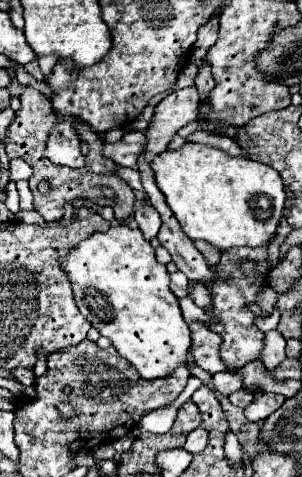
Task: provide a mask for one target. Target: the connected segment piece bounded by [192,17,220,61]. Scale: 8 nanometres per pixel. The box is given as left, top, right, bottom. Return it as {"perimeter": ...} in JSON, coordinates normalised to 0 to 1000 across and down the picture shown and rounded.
{"perimeter":[[[695,36],[689,48],[675,57],[662,57],[656,86],[649,86],[642,103],[636,103],[636,119],[649,128],[669,128],[682,119],[682,107],[715,90],[715,82],[722,82],[722,57],[728,57],[722,48],[728,48],[722,36]]]}

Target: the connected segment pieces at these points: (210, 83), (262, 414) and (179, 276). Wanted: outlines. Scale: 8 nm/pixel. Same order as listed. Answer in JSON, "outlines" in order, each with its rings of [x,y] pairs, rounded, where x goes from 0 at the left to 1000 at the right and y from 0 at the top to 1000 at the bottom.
{"outlines":[[[[675,128],[675,136],[662,140],[662,153],[656,153],[656,161],[649,161],[649,187],[656,187],[656,195],[662,195],[669,216],[689,216],[682,208],[689,208],[689,195],[709,187],[709,178],[715,178],[715,174],[709,174],[695,136]]],[[[854,824],[841,841],[808,857],[821,883],[874,883],[894,866],[907,866],[940,845],[940,832],[907,824]]],[[[583,568],[583,572],[563,577],[563,606],[570,606],[570,614],[589,627],[603,627],[603,623],[623,618],[623,593],[629,589],[623,589],[623,581],[603,568]]]]}

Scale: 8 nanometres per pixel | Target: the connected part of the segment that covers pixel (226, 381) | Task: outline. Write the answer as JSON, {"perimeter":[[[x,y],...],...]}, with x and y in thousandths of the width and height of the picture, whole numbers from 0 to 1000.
{"perimeter":[[[735,778],[735,782],[715,782],[702,795],[709,795],[709,816],[735,828],[762,828],[808,811],[801,790],[781,778]]]}

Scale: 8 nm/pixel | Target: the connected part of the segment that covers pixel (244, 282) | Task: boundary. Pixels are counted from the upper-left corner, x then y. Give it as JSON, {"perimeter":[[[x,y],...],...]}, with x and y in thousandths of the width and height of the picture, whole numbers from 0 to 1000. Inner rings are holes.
{"perimeter":[[[868,514],[861,522],[768,522],[768,530],[735,530],[735,543],[722,556],[695,560],[715,572],[715,585],[702,585],[702,597],[682,597],[702,623],[695,648],[675,648],[715,677],[675,677],[695,694],[722,698],[735,706],[728,723],[728,753],[762,774],[795,774],[801,765],[854,753],[868,727],[874,727],[874,698],[841,677],[841,656],[821,648],[828,635],[848,635],[854,614],[874,606],[881,581],[894,572],[887,556],[887,514]],[[801,547],[848,551],[848,568],[808,572],[788,556]]]}

